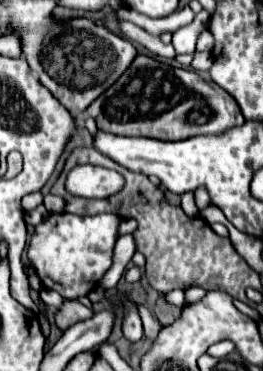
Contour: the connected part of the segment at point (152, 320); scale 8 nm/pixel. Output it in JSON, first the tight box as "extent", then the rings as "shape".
{"extent":[138,304,164,342],"shape":[[[140,304],[138,310],[140,310],[140,316],[142,316],[142,324],[144,324],[144,336],[146,336],[146,340],[156,342],[156,336],[160,334],[160,330],[164,328],[164,324],[156,318],[156,314],[154,314],[148,306]]]}

